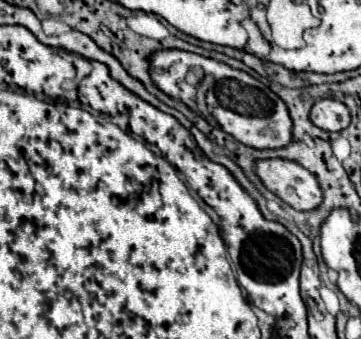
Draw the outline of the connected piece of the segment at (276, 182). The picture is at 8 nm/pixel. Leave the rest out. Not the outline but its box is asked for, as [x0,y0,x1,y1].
[256,160,322,212]

